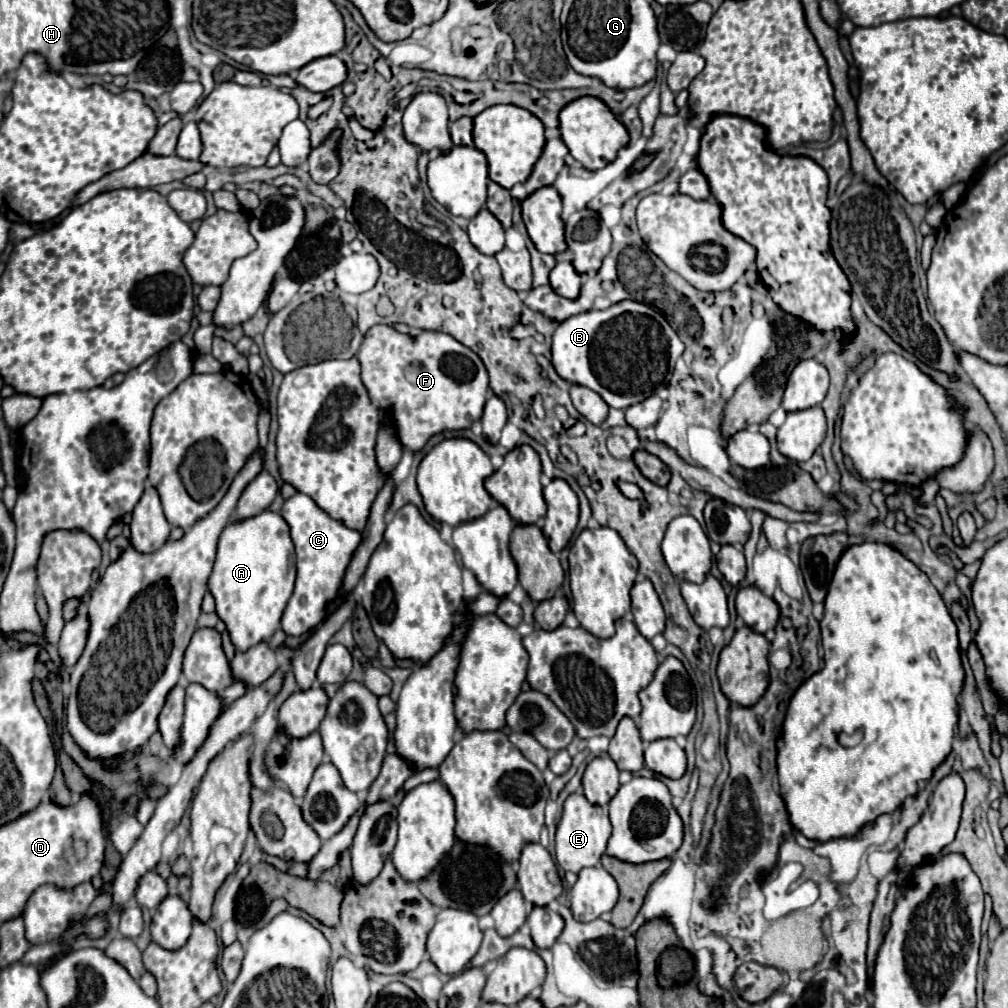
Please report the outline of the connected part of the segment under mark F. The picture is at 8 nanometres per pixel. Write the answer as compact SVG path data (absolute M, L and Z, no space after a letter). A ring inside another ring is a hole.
M376 325L366 333L358 361L362 365L362 381L372 401L382 411L392 413L392 421L396 421L396 429L400 429L400 441L404 441L404 447L412 451L420 451L426 445L426 441L440 431L468 429L472 427L474 415L476 419L482 417L489 388L488 371L482 359L472 349L456 341L452 335L436 331L420 331L414 337L410 337L398 333L394 327Z

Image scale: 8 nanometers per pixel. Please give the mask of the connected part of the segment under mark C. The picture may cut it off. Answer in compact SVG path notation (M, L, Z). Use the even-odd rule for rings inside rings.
M296 493L294 497L286 499L280 515L290 525L292 541L296 545L298 555L296 587L286 603L280 625L286 631L286 635L302 635L324 621L324 617L328 615L328 605L334 603L336 597L342 593L344 573L352 559L352 553L360 545L362 533L346 527L342 521L332 519L304 493Z

